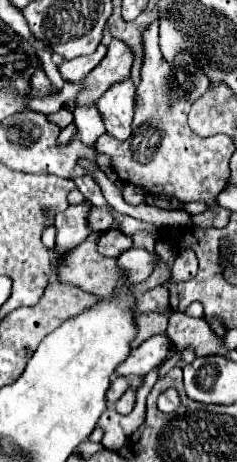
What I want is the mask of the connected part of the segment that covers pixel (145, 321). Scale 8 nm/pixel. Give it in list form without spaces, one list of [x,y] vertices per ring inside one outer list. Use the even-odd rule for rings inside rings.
[[[149,311],[149,313],[143,313],[141,317],[137,317],[137,327],[139,327],[139,333],[137,333],[137,339],[133,341],[133,345],[135,347],[139,347],[143,341],[147,341],[149,337],[153,337],[153,335],[157,335],[157,333],[165,333],[165,329],[167,329],[167,323],[169,323],[169,315],[171,315],[173,311],[169,311],[169,313],[157,313],[157,311]]]

